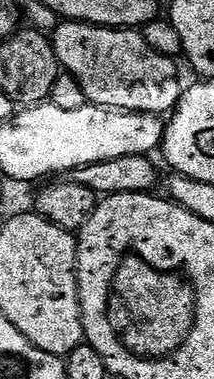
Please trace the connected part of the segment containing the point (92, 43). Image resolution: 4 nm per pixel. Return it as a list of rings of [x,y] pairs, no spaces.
[[[62,21],[52,32],[52,42],[59,68],[84,89],[87,104],[162,117],[173,111],[183,93],[184,82],[174,64],[177,62],[156,53],[137,30]]]

